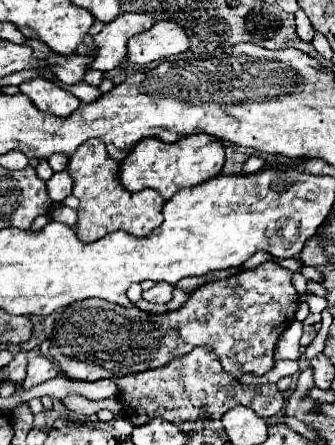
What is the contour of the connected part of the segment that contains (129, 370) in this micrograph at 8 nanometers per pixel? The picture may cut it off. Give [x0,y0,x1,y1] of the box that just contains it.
[50,261,300,381]

